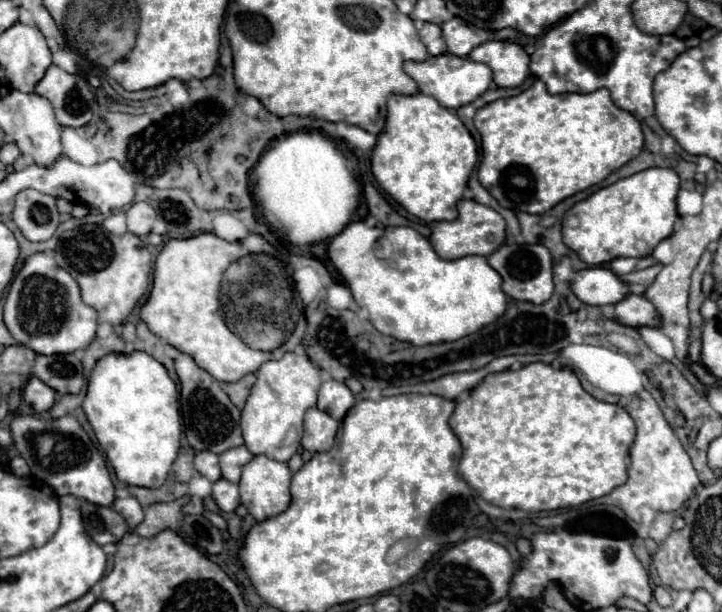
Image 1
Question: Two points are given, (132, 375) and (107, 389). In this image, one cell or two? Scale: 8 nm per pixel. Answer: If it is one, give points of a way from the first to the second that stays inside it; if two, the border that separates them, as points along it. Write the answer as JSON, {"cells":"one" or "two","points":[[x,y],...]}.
{"cells":"one","points":[[118,394]]}

